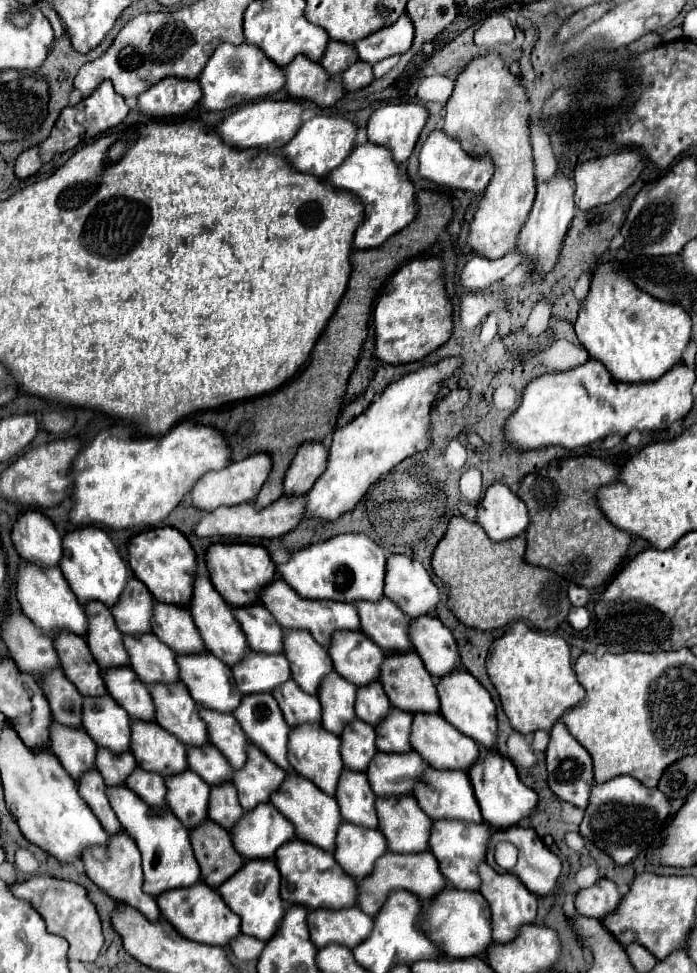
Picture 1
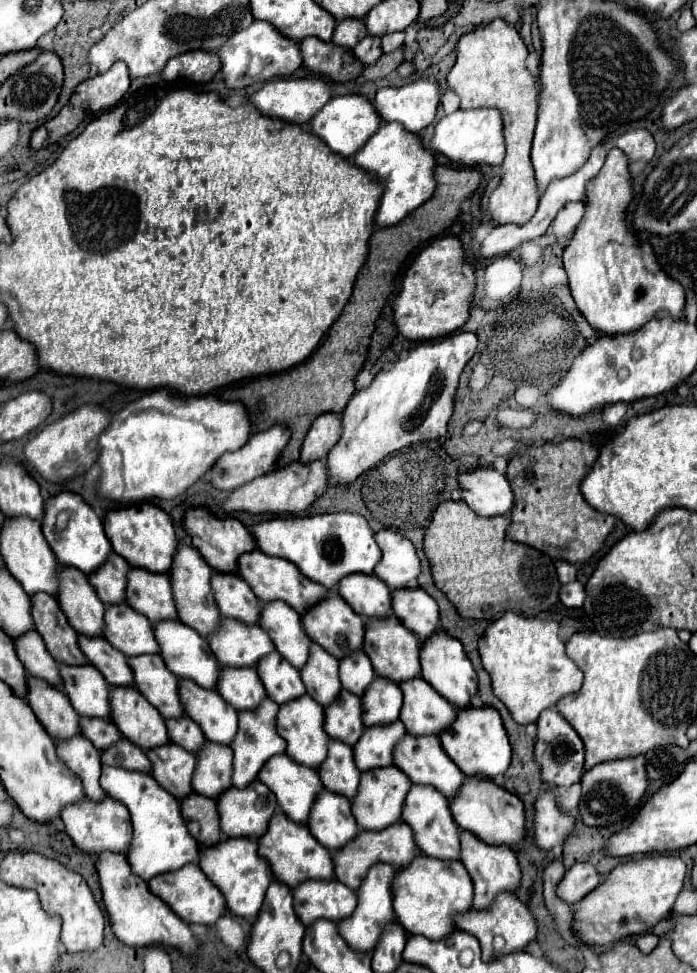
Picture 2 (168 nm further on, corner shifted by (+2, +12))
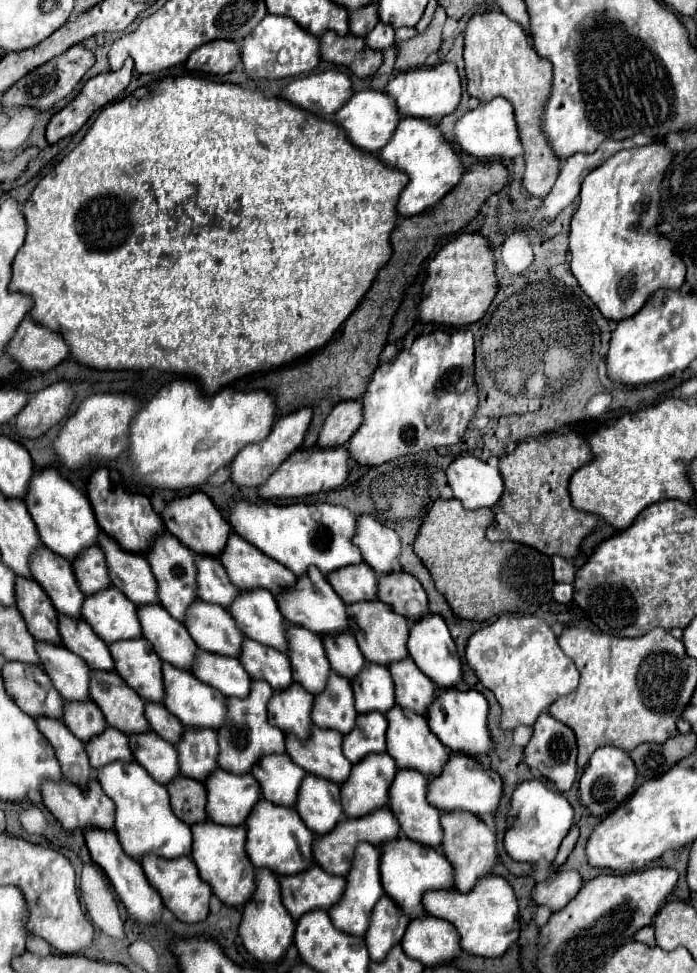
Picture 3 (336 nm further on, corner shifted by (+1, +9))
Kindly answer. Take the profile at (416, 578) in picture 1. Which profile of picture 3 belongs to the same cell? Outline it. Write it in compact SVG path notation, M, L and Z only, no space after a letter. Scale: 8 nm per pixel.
M363 515L357 519L357 533L353 543L361 549L363 561L377 575L389 575L399 569L401 539L391 527L381 525L369 515Z

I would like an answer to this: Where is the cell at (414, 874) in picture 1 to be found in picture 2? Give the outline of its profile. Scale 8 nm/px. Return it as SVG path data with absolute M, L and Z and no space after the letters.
M396 822L396 826L388 826L388 830L362 830L352 842L348 842L348 846L344 846L344 850L334 852L334 856L332 856L334 876L342 884L350 886L352 890L358 890L358 886L362 884L362 880L372 864L388 862L388 864L400 868L400 866L410 864L416 854L420 854L420 850L416 848L412 830L406 822Z

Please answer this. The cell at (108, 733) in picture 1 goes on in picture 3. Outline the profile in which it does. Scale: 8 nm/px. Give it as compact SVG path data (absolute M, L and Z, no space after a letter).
M37 643L41 665L65 701L91 701L89 665L61 645Z

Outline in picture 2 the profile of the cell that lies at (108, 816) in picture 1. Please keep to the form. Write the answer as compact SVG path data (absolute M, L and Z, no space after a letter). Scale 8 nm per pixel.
M82 734L76 738L68 738L64 742L56 742L56 754L60 760L82 780L84 794L92 800L102 800L104 790L100 788L100 752L88 742Z

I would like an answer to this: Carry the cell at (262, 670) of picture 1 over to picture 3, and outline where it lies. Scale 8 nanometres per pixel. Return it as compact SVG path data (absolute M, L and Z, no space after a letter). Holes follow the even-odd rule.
M197 601L193 609L189 609L189 617L185 619L187 631L195 639L195 643L209 653L239 657L245 635L237 627L235 619L227 609L217 605L209 605ZM191 625L191 627L189 627Z

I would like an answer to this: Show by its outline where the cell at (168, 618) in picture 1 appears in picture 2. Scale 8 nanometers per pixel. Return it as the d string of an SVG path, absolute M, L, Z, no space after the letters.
M130 568L126 602L150 622L178 618L172 586L166 574L150 574L150 570Z

